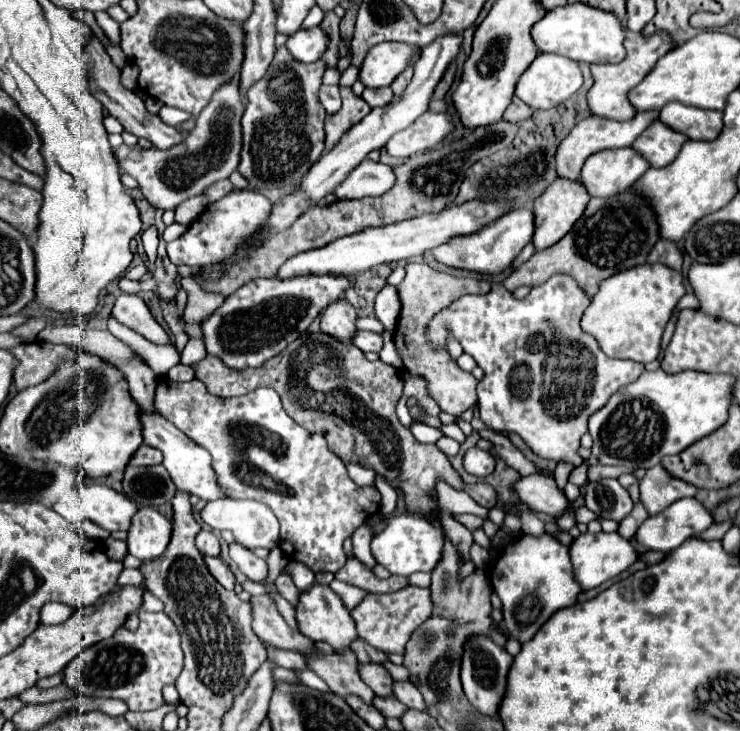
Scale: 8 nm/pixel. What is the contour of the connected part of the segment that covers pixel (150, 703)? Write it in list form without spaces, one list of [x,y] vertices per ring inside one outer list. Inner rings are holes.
[[[139,610],[139,628],[135,632],[121,626],[113,638],[85,648],[63,668],[63,680],[79,696],[117,698],[123,700],[129,710],[155,710],[163,704],[163,686],[175,684],[181,668],[183,652],[175,624],[165,616],[165,612],[151,614]]]

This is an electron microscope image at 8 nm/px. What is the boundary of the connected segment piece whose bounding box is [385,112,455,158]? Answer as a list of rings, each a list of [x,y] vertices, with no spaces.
[[[425,112],[403,132],[397,132],[387,142],[387,152],[397,158],[409,158],[413,154],[435,148],[455,130],[455,122],[449,114]]]

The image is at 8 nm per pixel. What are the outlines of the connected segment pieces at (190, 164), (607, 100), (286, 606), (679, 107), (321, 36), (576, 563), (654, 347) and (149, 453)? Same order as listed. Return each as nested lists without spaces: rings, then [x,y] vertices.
[[[239,76],[217,88],[211,102],[195,118],[195,128],[189,132],[183,144],[169,148],[167,152],[159,148],[141,148],[121,144],[115,150],[115,158],[123,174],[133,176],[139,182],[143,196],[161,210],[175,210],[183,200],[201,194],[207,186],[217,180],[229,178],[239,166],[241,142],[241,116],[245,112],[245,96],[239,88]]]
[[[657,32],[651,36],[639,34],[639,36],[629,36],[625,40],[625,48],[627,48],[627,58],[619,64],[591,64],[595,84],[589,90],[587,100],[589,100],[591,112],[597,116],[611,118],[611,120],[631,120],[637,112],[635,112],[635,106],[631,106],[627,98],[629,88],[635,88],[653,70],[655,62],[675,48],[675,42],[671,40],[671,36],[667,36],[667,32]]]
[[[269,592],[269,596],[275,600],[277,608],[287,624],[289,624],[289,626],[293,629],[298,629],[298,624],[295,618],[295,609],[291,606],[291,604],[279,593]]]
[[[667,104],[659,120],[691,140],[715,140],[723,130],[723,112],[687,108],[687,104]]]
[[[321,26],[307,28],[307,30],[301,28],[289,36],[287,48],[301,62],[315,62],[327,50],[327,34],[323,32]]]
[[[587,532],[575,538],[571,544],[571,562],[573,562],[575,578],[583,590],[591,590],[603,584],[605,580],[615,578],[617,574],[627,570],[633,562],[637,562],[637,558],[639,558],[639,550],[629,540],[621,538],[619,534],[607,534],[607,532],[589,534]]]
[[[641,264],[601,282],[597,296],[591,298],[591,306],[583,314],[581,328],[597,338],[607,356],[647,364],[659,356],[663,330],[683,294],[681,272],[665,264]]]
[[[143,444],[143,446],[135,452],[131,464],[135,464],[135,466],[155,466],[155,464],[161,464],[161,460],[163,460],[163,454],[161,454],[161,452],[157,452],[155,448]]]

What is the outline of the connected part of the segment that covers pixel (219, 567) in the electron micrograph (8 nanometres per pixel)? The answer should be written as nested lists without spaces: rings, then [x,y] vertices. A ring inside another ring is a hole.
[[[205,558],[205,564],[209,568],[209,572],[215,576],[215,580],[227,588],[227,590],[233,590],[235,588],[235,576],[231,572],[231,568],[221,560],[221,558]]]

